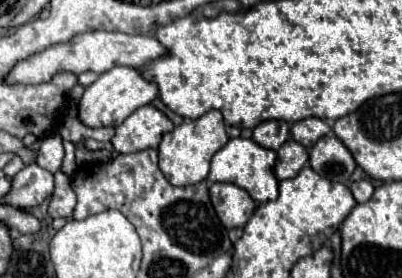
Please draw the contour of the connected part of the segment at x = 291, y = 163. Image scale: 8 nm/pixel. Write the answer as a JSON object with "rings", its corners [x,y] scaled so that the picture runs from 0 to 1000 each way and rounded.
{"rings":[[[716,500],[692,543],[687,543],[692,572],[687,572],[687,601],[682,622],[687,637],[701,644],[726,644],[741,629],[741,615],[766,586],[766,543],[736,514],[731,500]]]}

